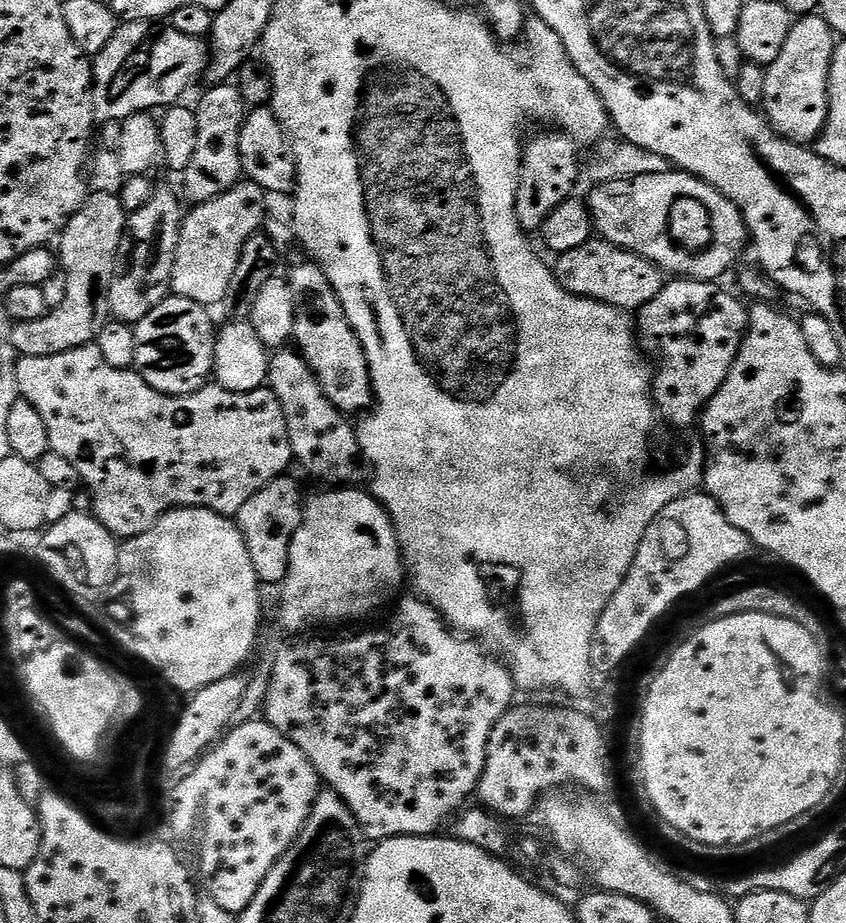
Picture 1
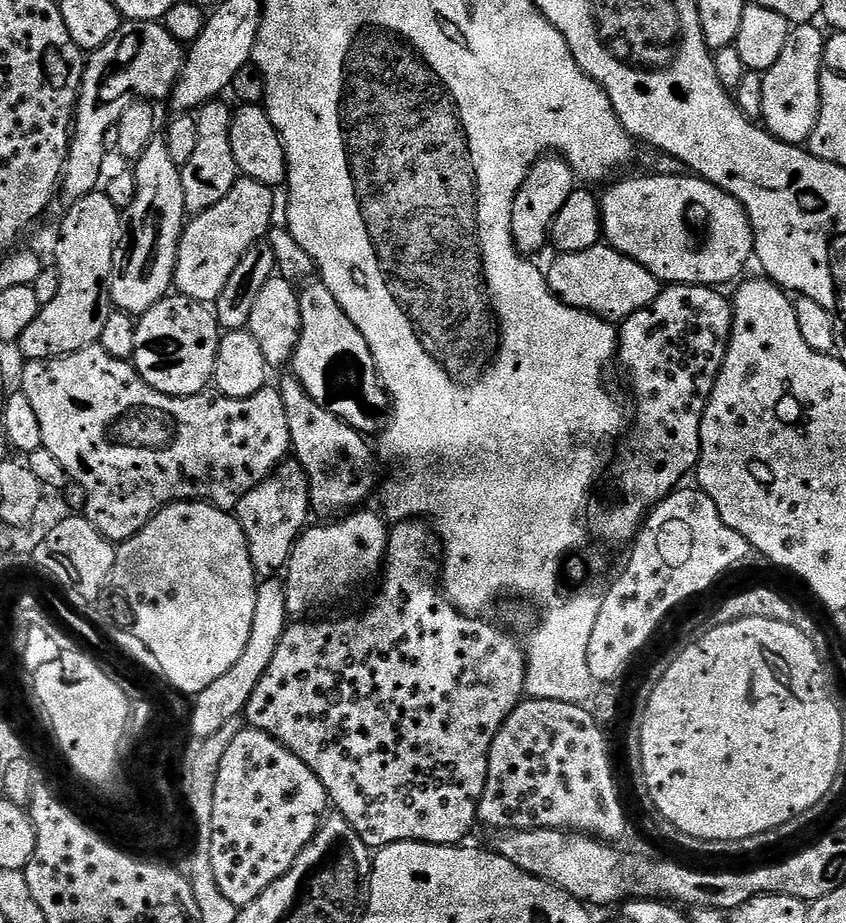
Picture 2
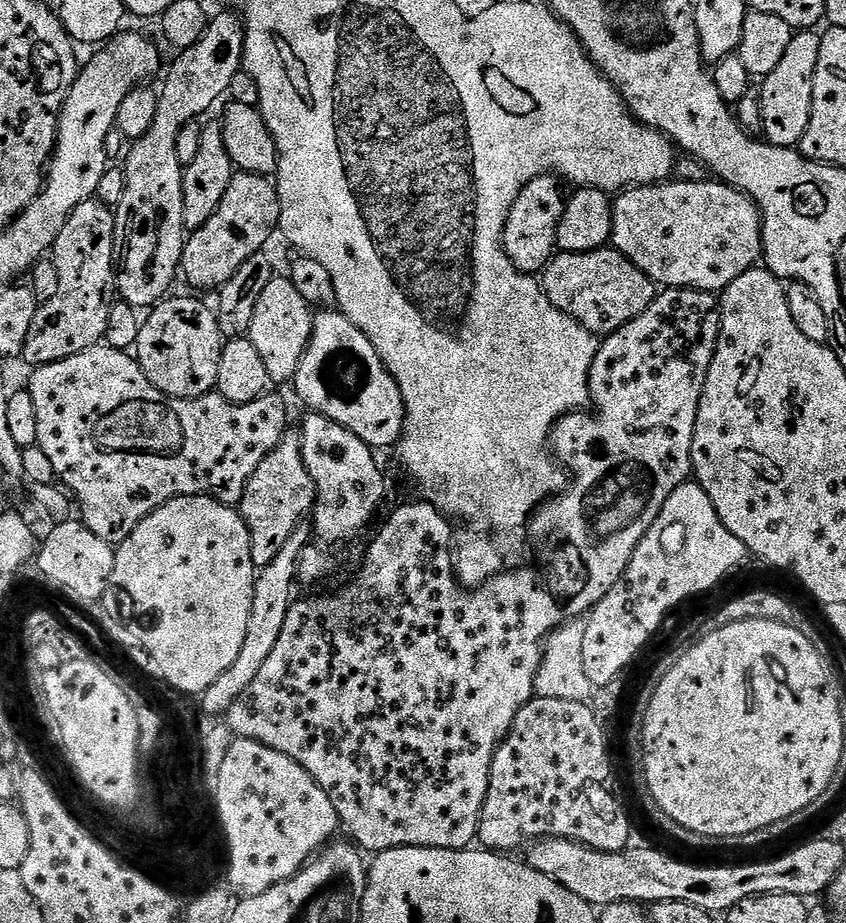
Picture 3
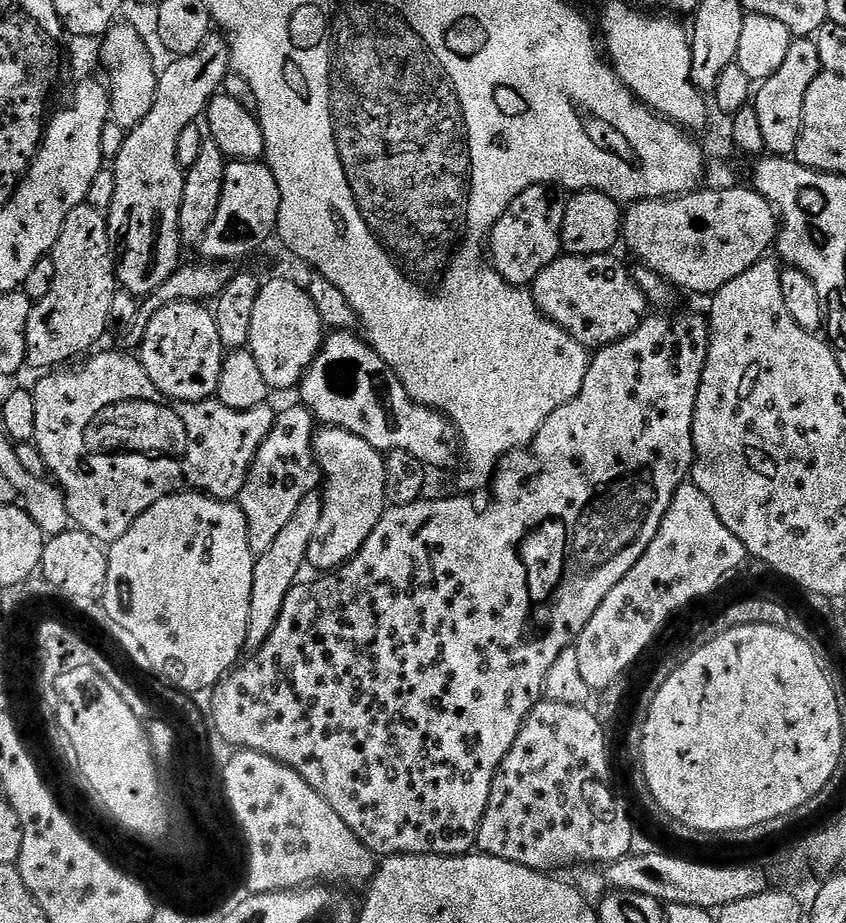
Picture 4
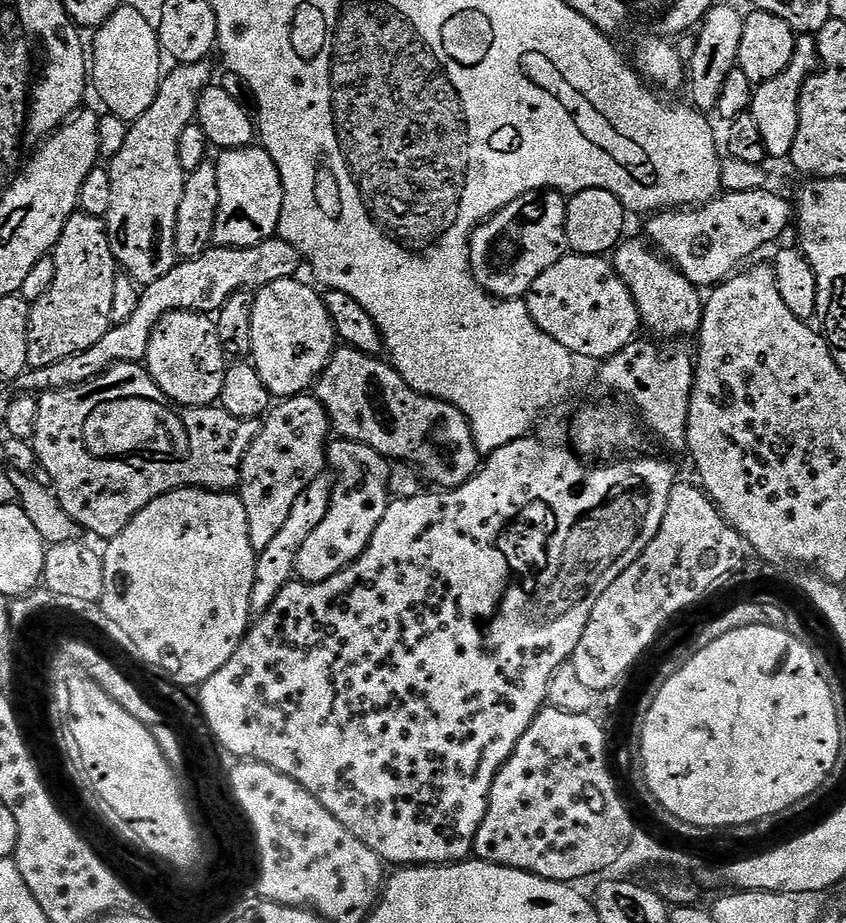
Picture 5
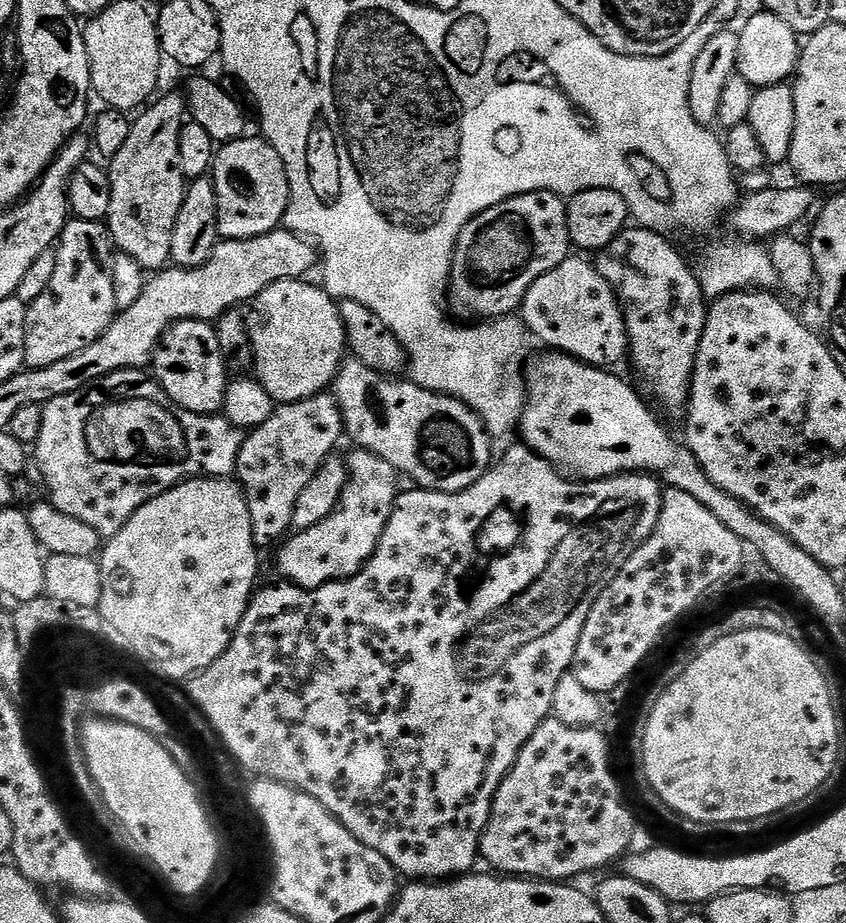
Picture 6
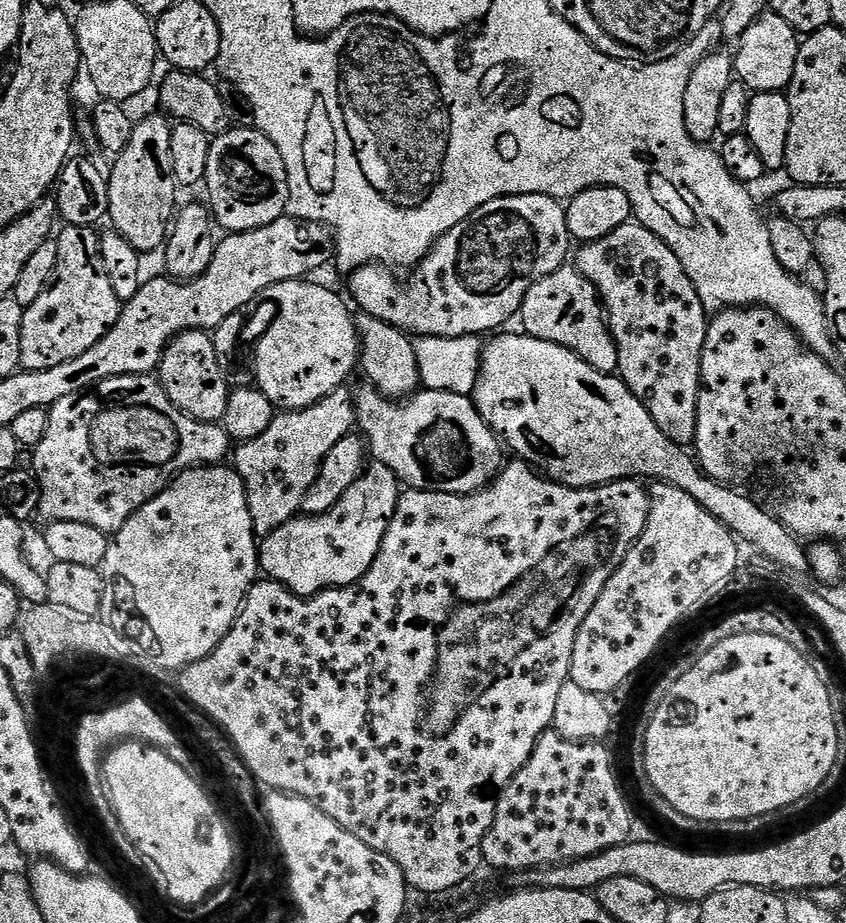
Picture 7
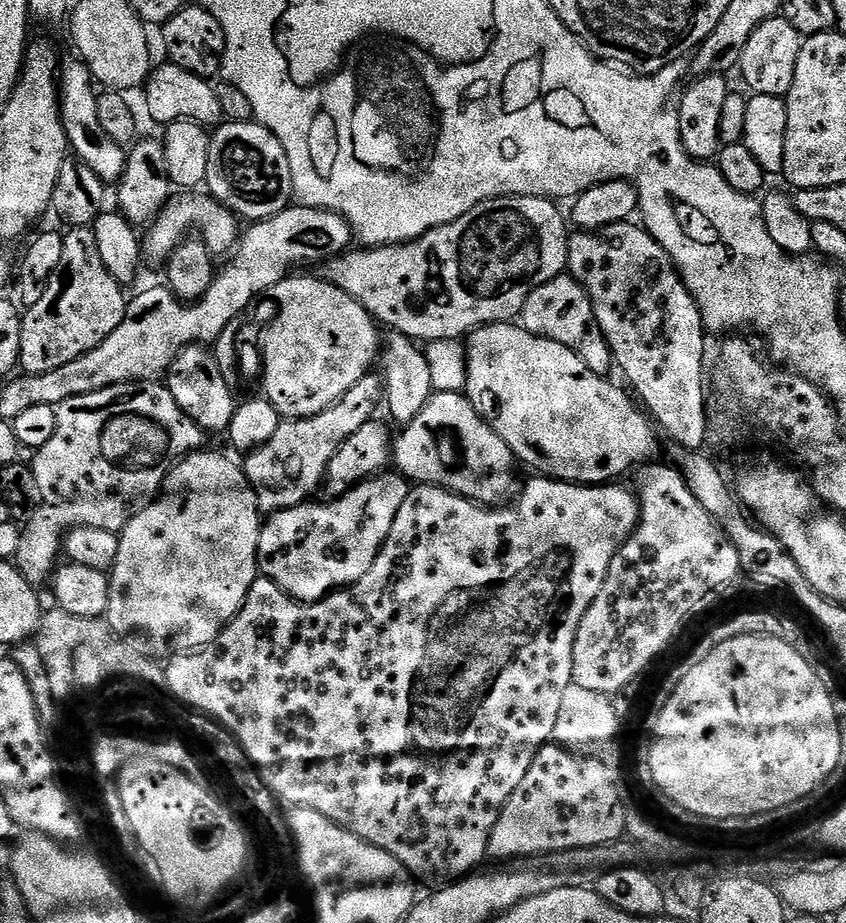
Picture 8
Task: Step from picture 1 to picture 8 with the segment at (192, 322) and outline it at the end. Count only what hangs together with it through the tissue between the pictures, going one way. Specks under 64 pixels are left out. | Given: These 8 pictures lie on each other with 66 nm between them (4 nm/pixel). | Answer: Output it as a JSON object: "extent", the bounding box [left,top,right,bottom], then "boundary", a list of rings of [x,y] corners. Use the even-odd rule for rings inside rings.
{"extent":[166,346,237,433],"boundary":[[[204,346],[183,348],[174,358],[166,373],[166,383],[170,394],[174,394],[174,402],[205,433],[227,433],[230,422],[236,413],[237,397],[232,397],[233,385],[222,378],[222,370],[218,370],[215,351]]]}

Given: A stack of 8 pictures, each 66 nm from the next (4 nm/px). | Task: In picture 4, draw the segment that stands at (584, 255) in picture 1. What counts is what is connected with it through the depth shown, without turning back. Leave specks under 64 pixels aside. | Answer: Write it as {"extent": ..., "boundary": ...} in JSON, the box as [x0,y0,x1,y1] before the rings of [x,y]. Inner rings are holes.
{"extent":[530,254,650,350],"boundary":[[[561,254],[550,266],[546,266],[538,278],[532,281],[530,291],[534,302],[540,308],[540,313],[554,323],[566,334],[570,334],[584,348],[599,350],[607,344],[618,342],[626,338],[649,315],[650,305],[644,291],[637,286],[636,277],[620,260],[615,260],[615,255],[602,256],[569,256]]]}

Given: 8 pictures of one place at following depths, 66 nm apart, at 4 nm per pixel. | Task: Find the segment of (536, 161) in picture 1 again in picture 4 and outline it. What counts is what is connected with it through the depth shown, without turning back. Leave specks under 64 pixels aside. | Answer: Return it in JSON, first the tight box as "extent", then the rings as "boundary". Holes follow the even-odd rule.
{"extent":[490,183,565,285],"boundary":[[[542,183],[525,188],[492,227],[490,237],[490,263],[507,284],[531,285],[538,274],[561,255],[560,235],[565,201],[552,193],[551,187]]]}

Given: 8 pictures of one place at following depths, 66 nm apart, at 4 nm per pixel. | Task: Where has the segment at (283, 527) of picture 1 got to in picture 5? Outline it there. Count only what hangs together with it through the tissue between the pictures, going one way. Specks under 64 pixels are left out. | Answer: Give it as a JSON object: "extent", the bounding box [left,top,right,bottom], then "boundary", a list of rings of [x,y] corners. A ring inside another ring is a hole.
{"extent":[238,394,329,554],"boundary":[[[315,394],[281,399],[263,417],[258,438],[254,438],[240,467],[238,489],[240,501],[246,506],[250,546],[257,554],[266,550],[266,545],[282,530],[298,494],[325,471],[329,443],[328,411]]]}

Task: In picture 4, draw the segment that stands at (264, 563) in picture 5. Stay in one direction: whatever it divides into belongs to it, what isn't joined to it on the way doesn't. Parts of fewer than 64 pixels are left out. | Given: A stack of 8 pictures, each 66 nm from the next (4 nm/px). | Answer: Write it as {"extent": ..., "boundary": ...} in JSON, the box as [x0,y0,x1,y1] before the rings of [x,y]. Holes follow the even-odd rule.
{"extent":[246,491,324,649],"boundary":[[[319,491],[306,494],[306,498],[302,498],[298,510],[294,510],[294,518],[290,518],[290,522],[282,530],[282,534],[278,534],[277,541],[270,546],[270,550],[266,550],[266,554],[256,557],[254,586],[250,590],[250,618],[246,630],[249,649],[260,648],[266,642],[266,638],[270,638],[270,632],[274,630],[278,616],[282,614],[286,594],[290,594],[290,590],[295,588],[301,579],[300,571],[305,571],[310,542],[314,542],[318,522],[322,522],[323,509],[324,502]]]}

